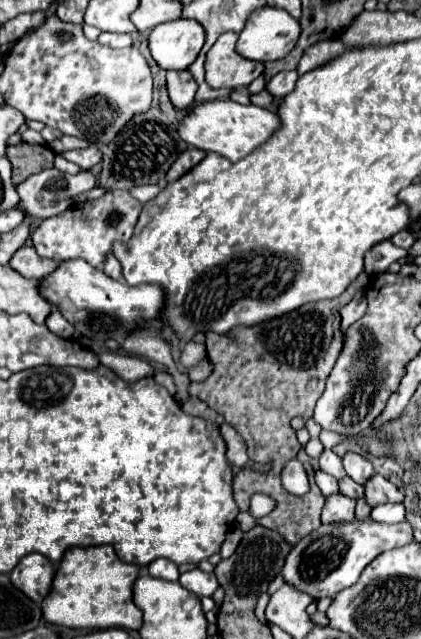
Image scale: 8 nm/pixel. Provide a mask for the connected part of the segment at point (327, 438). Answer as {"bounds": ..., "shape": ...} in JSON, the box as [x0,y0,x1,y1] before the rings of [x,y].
{"bounds":[319,430,353,448],"shape":[[[323,430],[323,432],[321,432],[321,436],[319,436],[319,440],[323,442],[323,446],[325,446],[325,448],[335,448],[335,446],[337,446],[337,444],[341,444],[341,442],[353,440],[353,436],[339,436],[337,432]]]}

